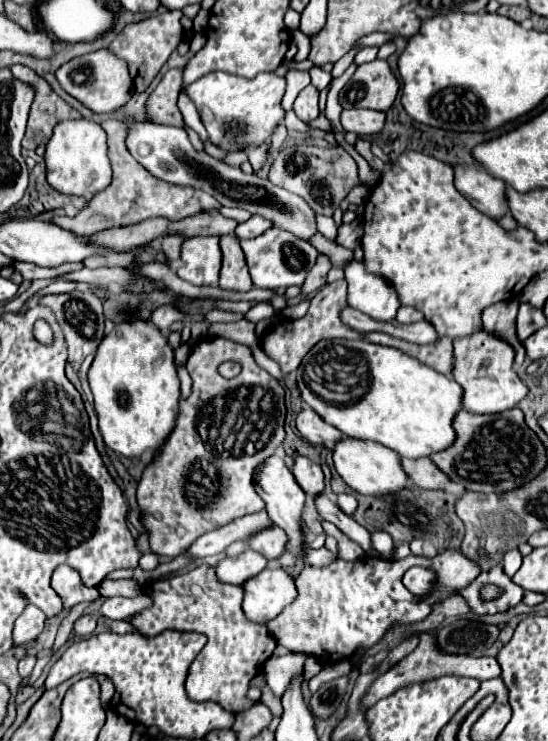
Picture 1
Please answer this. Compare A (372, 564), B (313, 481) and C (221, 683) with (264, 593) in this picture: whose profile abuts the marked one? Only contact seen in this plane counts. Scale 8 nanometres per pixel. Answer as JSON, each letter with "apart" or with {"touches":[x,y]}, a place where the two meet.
{"A":{"touches":[289,604]},"B":"apart","C":{"touches":[244,613]}}

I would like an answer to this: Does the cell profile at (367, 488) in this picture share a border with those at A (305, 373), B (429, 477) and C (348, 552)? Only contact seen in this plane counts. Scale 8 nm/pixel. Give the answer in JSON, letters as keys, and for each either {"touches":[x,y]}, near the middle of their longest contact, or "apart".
{"A":{"touches":[376,442]},"B":{"touches":[404,471]},"C":"apart"}

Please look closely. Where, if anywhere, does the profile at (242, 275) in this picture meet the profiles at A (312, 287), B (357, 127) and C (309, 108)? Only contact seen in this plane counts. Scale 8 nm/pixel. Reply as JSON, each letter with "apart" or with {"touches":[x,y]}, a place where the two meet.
{"A":"apart","B":"apart","C":"apart"}

